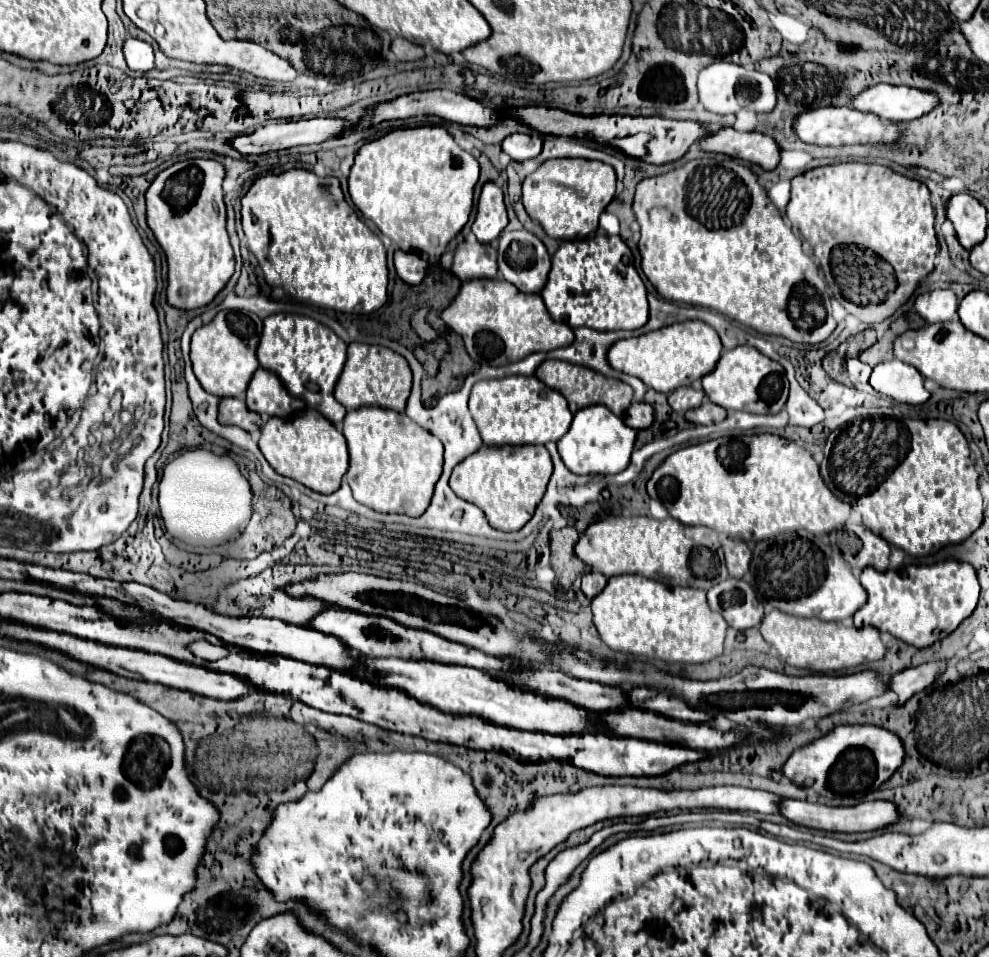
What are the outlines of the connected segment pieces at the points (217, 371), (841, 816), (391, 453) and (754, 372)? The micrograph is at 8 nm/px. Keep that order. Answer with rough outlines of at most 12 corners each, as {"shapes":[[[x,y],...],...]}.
{"shapes":[[[220,314],[192,334],[200,386],[244,394],[258,368],[262,320]],[[784,800],[800,826],[870,832],[900,820],[900,808],[872,800],[840,808]],[[348,410],[346,480],[376,512],[422,516],[440,440],[406,414]],[[736,346],[702,378],[714,404],[778,414],[784,368]]]}

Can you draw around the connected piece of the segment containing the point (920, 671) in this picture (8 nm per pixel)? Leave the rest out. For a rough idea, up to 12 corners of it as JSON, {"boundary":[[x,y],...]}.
{"boundary":[[934,662],[908,668],[888,680],[888,692],[904,704],[938,676]]}

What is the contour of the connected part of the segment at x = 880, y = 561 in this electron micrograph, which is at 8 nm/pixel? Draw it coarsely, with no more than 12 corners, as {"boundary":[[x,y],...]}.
{"boundary":[[854,526],[862,548],[852,556],[856,568],[884,572],[888,542],[862,526]]}

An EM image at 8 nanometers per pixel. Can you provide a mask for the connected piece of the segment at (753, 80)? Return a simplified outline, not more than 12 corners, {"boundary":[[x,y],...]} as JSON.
{"boundary":[[730,62],[698,74],[700,106],[714,114],[776,104],[768,74]]}

